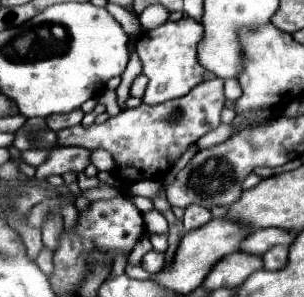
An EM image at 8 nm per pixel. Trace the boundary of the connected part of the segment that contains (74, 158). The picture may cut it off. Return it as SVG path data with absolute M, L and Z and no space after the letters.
M57 146L49 154L47 162L43 162L37 168L35 178L37 180L47 180L47 176L53 176L53 174L61 176L61 174L65 174L69 170L83 172L89 164L91 164L91 150L79 148L79 146L73 146L73 148L61 148L61 146Z

